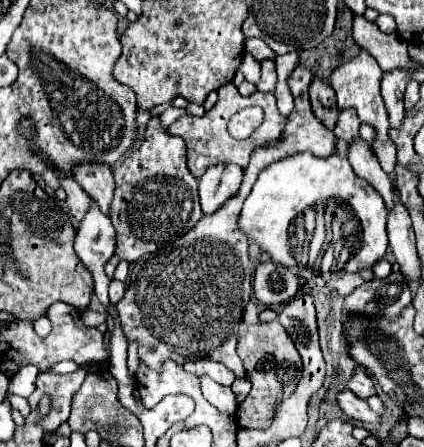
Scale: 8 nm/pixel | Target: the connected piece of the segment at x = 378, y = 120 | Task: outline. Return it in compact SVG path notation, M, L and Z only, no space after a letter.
M359 52L359 56L355 56L355 60L347 60L347 64L341 64L339 68L335 68L335 72L331 72L331 76L329 76L327 82L329 82L329 86L337 94L337 106L339 108L355 108L357 114L359 114L359 118L365 124L375 126L377 138L373 142L373 152L379 158L381 168L389 176L393 176L393 168L395 168L395 144L389 138L389 120L387 120L383 98L379 94L381 78L383 78L383 70L379 68L377 60L369 52Z

